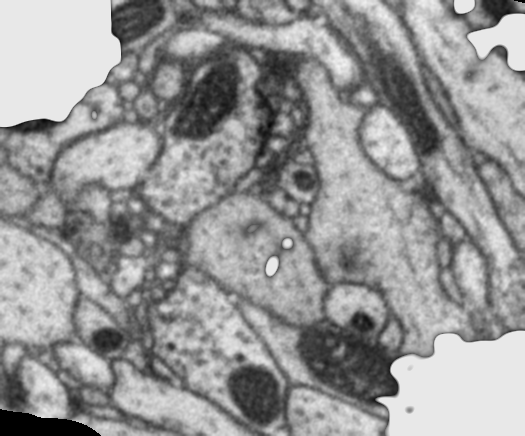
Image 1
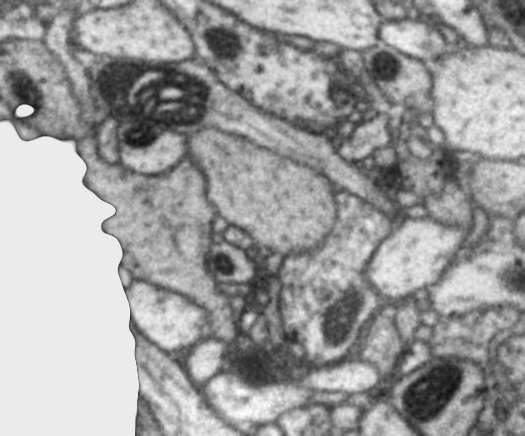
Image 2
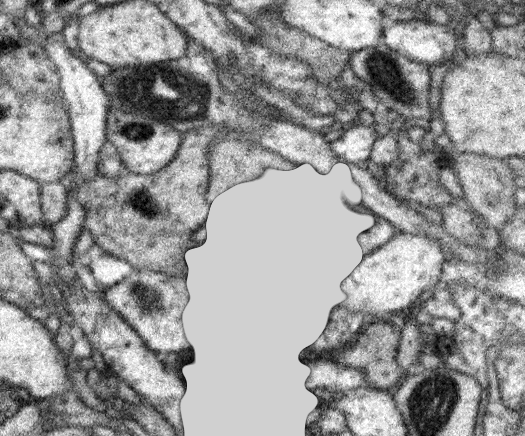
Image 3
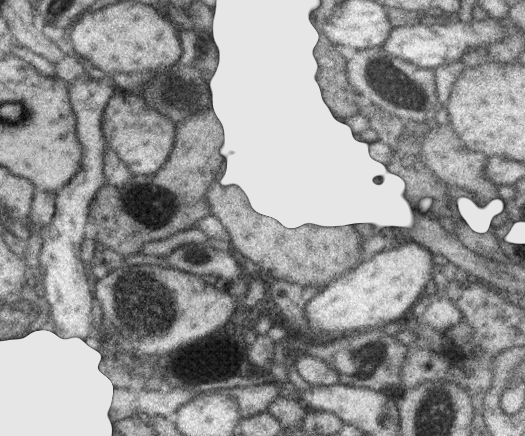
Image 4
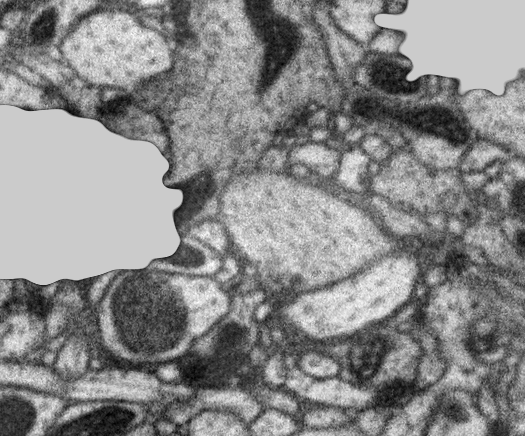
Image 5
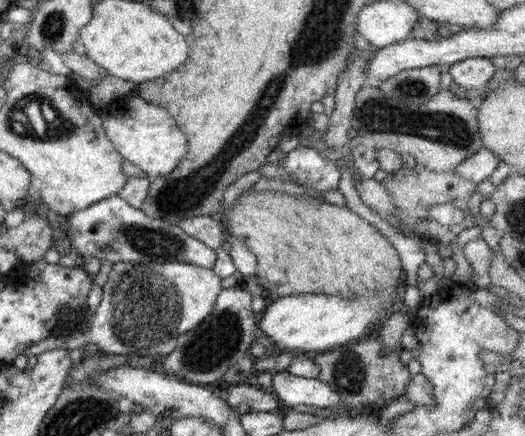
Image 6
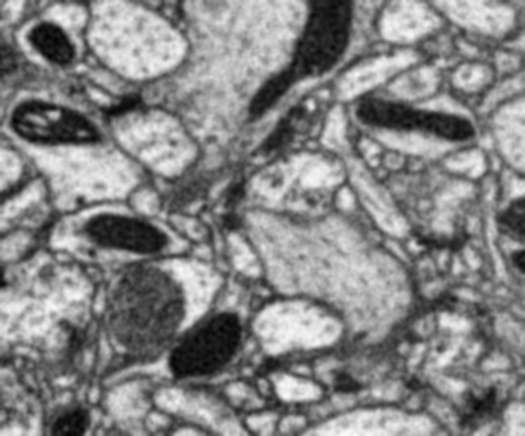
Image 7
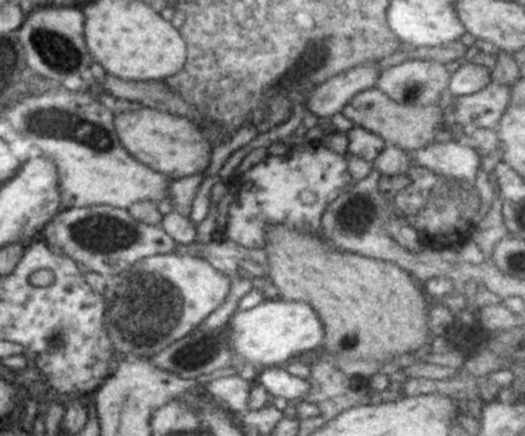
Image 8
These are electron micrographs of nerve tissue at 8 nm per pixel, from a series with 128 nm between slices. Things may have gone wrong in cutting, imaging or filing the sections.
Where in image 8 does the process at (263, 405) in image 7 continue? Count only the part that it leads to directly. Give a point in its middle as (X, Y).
(234, 392)

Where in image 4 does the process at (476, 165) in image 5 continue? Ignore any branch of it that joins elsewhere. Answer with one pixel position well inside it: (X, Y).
(499, 171)

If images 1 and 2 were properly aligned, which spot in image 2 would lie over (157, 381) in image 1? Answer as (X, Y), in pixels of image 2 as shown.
(328, 35)

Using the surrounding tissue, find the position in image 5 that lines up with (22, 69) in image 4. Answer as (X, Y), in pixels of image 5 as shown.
(13, 85)

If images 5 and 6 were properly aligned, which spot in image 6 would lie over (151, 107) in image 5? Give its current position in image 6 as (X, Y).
(159, 100)

